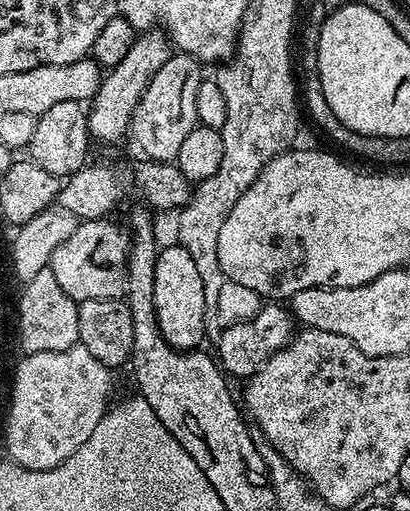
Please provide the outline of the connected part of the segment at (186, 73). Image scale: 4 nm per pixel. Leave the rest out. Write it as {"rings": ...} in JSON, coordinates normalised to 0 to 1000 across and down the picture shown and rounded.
{"rings":[[[432,102],[427,108],[410,112],[405,123],[395,123],[395,131],[385,131],[385,139],[376,139],[376,147],[327,217],[317,247],[317,268],[332,274],[334,288],[351,297],[344,301],[359,313],[398,315],[402,319],[427,317],[434,303],[434,288],[444,288],[454,264],[463,264],[463,256],[478,250],[483,243],[478,233],[483,170],[493,157],[488,135],[493,135],[490,121],[480,119],[478,114],[463,112],[454,104]]]}

